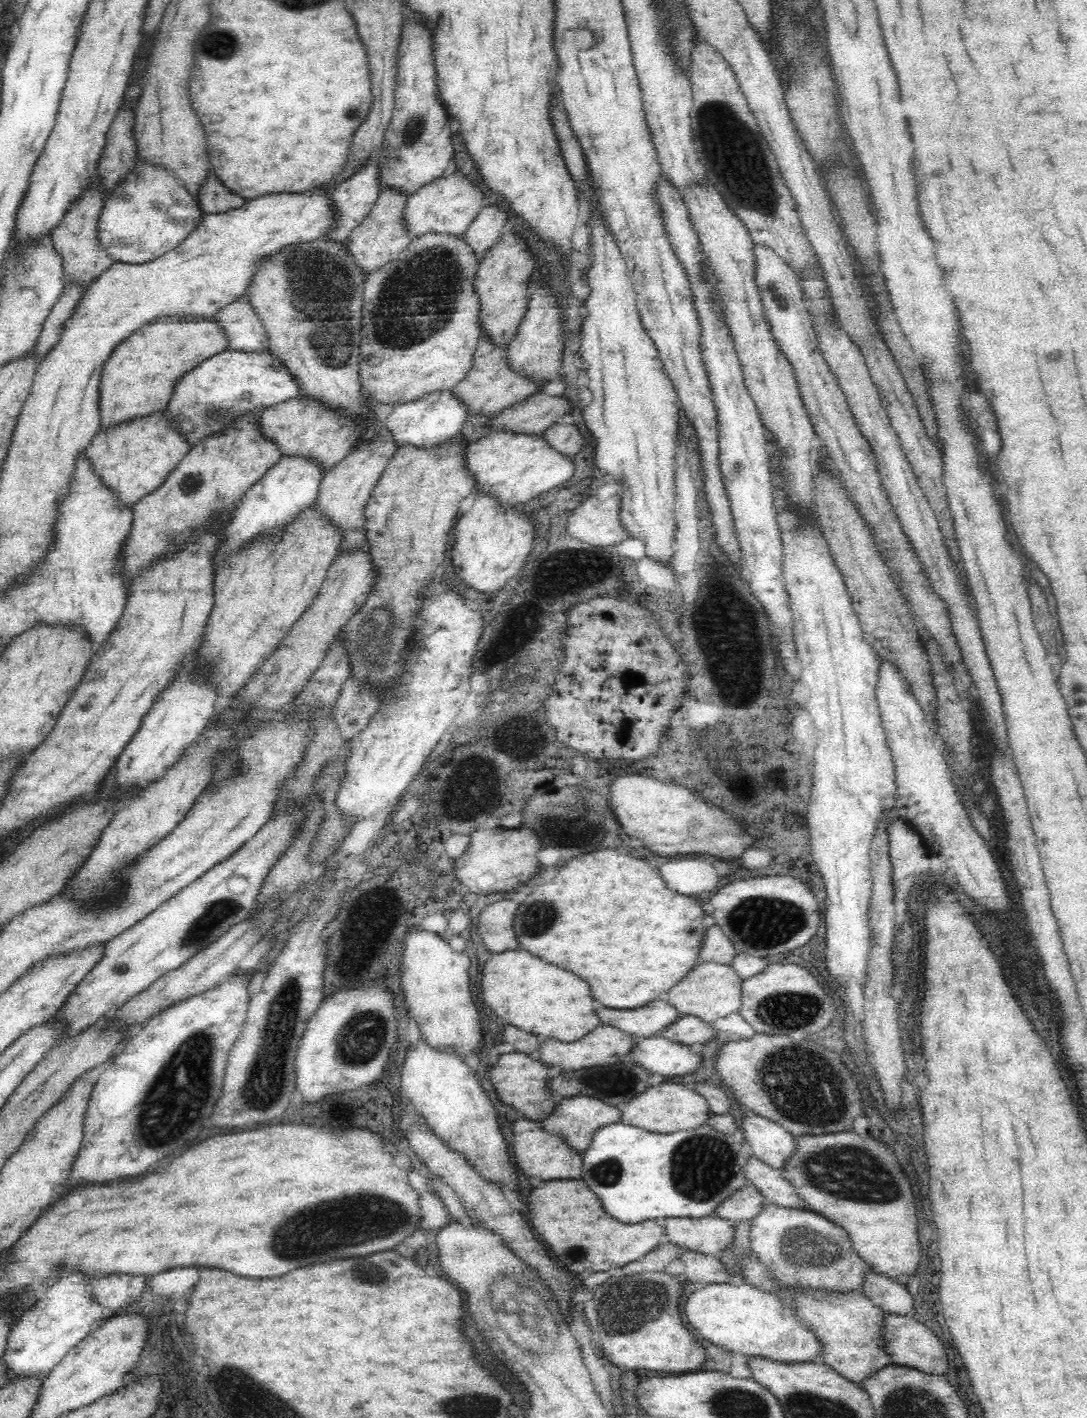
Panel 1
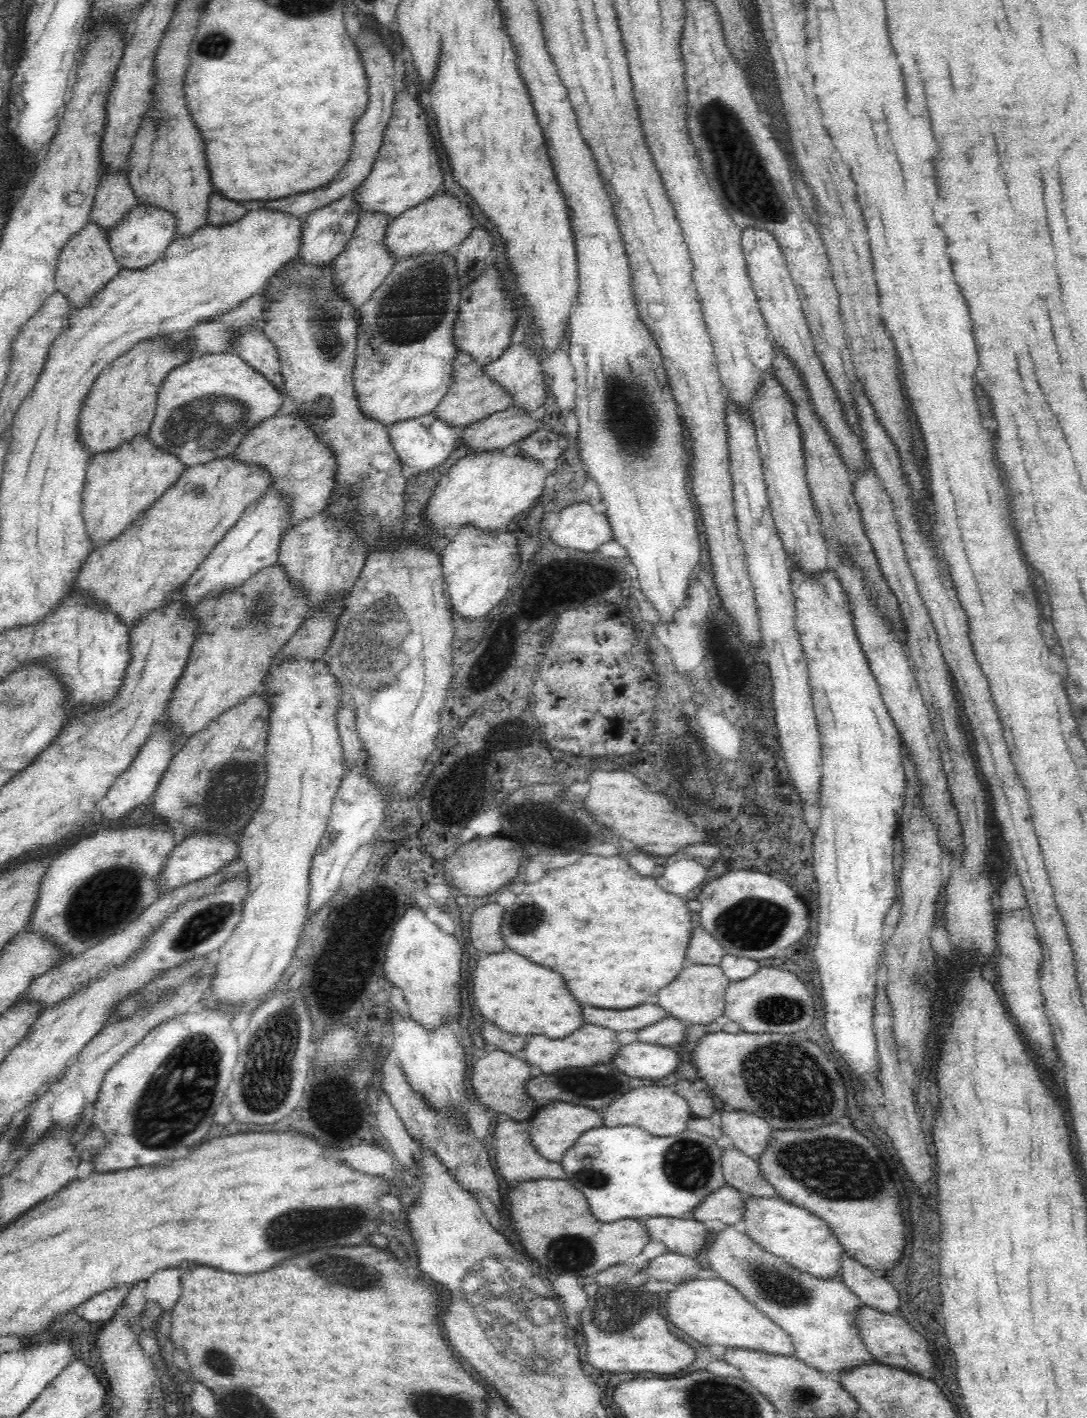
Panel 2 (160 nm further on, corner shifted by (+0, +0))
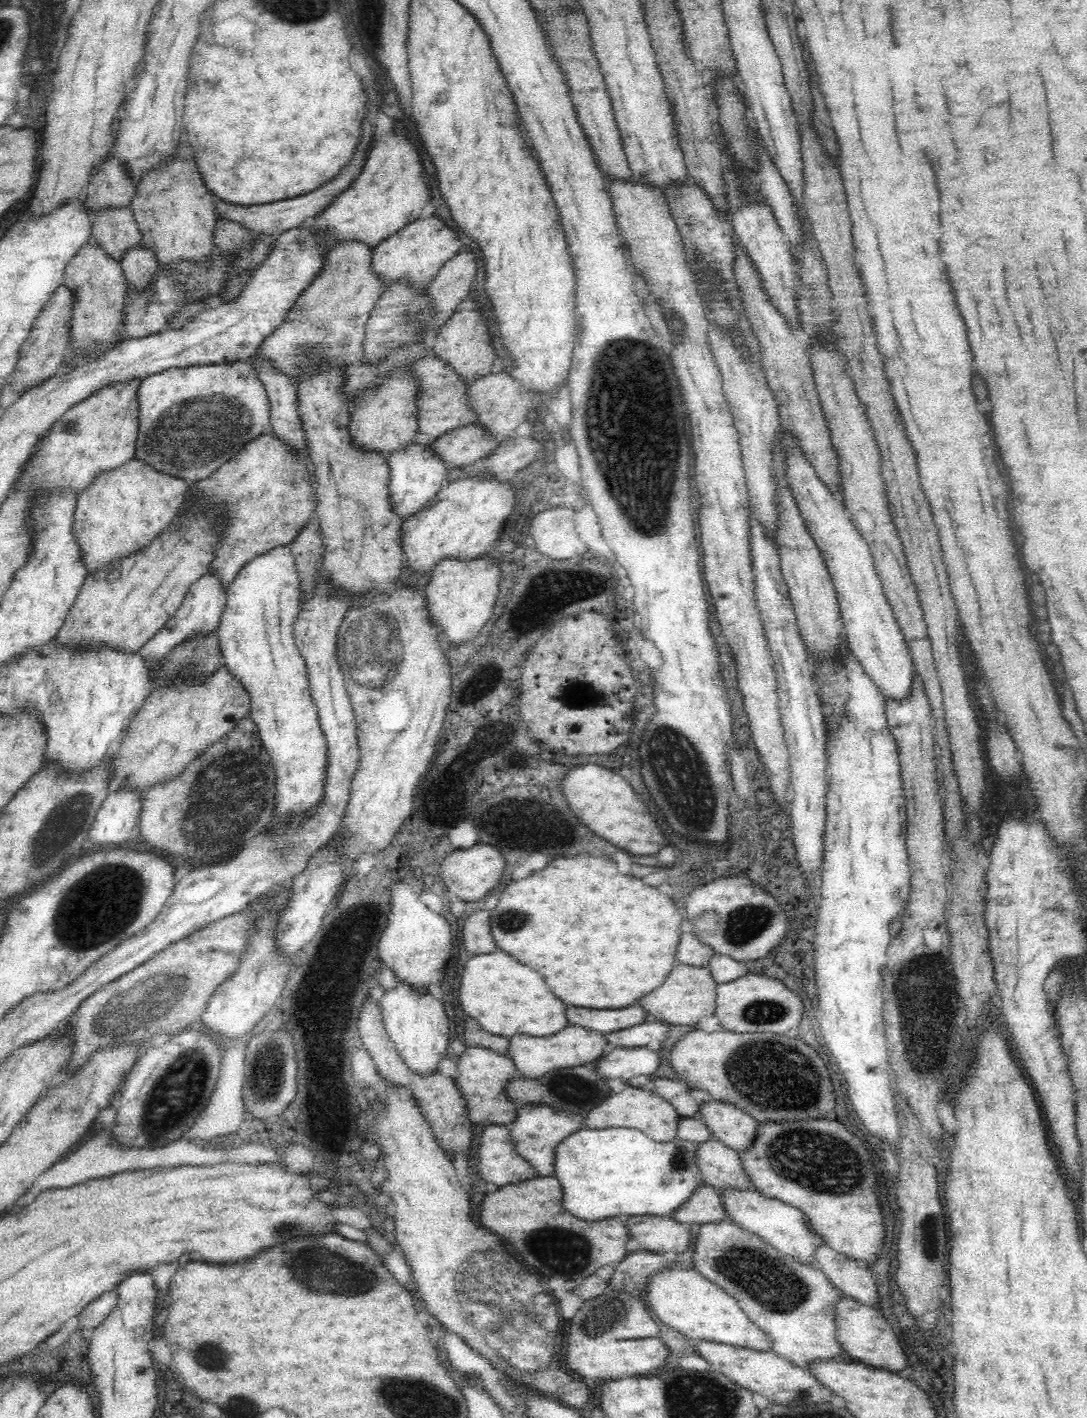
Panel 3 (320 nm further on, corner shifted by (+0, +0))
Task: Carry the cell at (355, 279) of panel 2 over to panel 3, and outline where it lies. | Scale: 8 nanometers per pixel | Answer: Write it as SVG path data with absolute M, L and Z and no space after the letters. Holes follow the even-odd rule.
M346 241L341 245L330 249L326 254L326 260L322 262L318 274L308 282L308 286L302 290L302 294L292 302L292 308L284 314L284 320L264 337L260 342L257 352L254 352L247 360L247 364L258 372L258 366L269 364L281 371L281 374L289 377L292 383L300 382L306 374L316 374L322 370L322 366L346 367L363 360L363 344L366 338L367 322L370 313L375 307L376 301L385 291L383 284L370 269L372 264L372 249L360 243L360 241Z

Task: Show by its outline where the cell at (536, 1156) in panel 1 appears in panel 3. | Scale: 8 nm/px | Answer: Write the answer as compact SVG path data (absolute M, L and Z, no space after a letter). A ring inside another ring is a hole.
M481 1124L477 1137L474 1148L478 1157L477 1176L490 1188L536 1177L532 1165L528 1165L528 1162L514 1150L505 1125Z

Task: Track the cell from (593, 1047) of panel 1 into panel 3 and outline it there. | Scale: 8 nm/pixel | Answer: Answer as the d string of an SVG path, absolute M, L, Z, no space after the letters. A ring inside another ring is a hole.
M566 1026L564 1030L560 1030L556 1034L542 1036L542 1038L540 1036L534 1038L530 1034L515 1034L509 1037L508 1048L506 1048L508 1054L506 1055L514 1061L516 1071L519 1072L519 1074L514 1074L515 1079L535 1079L555 1068L588 1066L596 1061L596 1058L602 1056L604 1046L606 1046L606 1040L602 1033L586 1030L580 1026Z

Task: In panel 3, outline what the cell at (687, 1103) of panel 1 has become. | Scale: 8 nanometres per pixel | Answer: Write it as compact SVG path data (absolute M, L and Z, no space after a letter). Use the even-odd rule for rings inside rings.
M624 1088L622 1092L609 1096L596 1106L596 1110L590 1110L584 1128L601 1130L609 1127L638 1130L647 1134L654 1142L670 1142L677 1138L678 1120L681 1116L666 1099L654 1095L652 1091L638 1090L638 1088Z

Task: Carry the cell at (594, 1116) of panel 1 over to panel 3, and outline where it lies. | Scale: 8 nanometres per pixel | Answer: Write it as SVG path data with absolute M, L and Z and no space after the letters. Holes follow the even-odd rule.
M524 1105L520 1109L516 1109L516 1118L512 1122L505 1125L510 1133L510 1142L514 1144L514 1150L528 1165L532 1165L532 1169L536 1171L538 1177L552 1176L553 1155L556 1144L562 1142L569 1134L581 1130L582 1116L578 1114L560 1111L554 1107L546 1105Z

